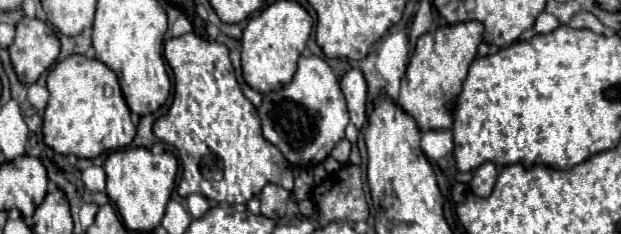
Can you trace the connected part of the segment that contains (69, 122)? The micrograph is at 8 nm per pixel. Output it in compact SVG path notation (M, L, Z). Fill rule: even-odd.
M69 56L49 72L47 90L49 90L49 102L43 118L43 136L45 144L53 148L57 154L63 156L75 154L77 158L97 158L103 152L127 148L133 142L135 124L131 122L131 112L121 94L117 76L105 64L97 60L87 60L85 56Z

